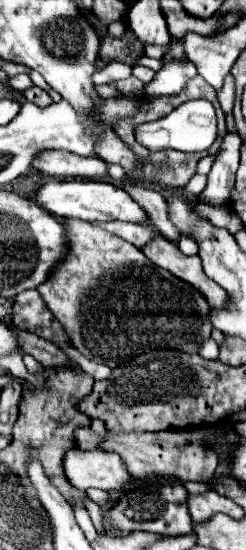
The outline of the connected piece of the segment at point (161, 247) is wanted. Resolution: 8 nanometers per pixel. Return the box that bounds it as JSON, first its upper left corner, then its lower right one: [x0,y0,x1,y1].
[142,236,230,308]

